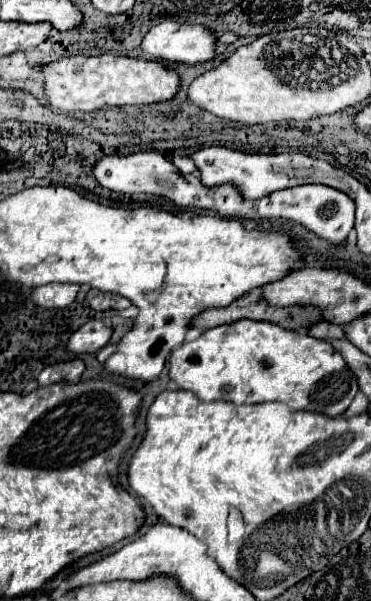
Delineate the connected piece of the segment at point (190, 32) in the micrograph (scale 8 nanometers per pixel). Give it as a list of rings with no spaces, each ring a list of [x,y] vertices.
[[[165,20],[147,32],[141,52],[165,64],[201,64],[215,58],[215,42],[215,32],[205,26]]]

